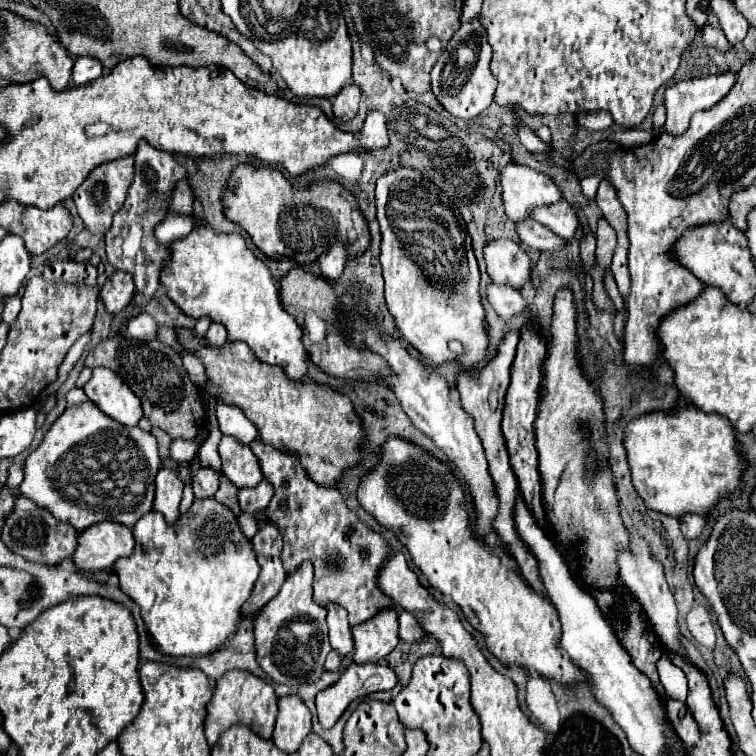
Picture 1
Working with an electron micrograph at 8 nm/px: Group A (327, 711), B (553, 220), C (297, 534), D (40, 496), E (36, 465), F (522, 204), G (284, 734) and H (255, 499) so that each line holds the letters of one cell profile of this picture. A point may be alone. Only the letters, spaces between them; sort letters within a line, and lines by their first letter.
A
B
C
D E
F
G
H

